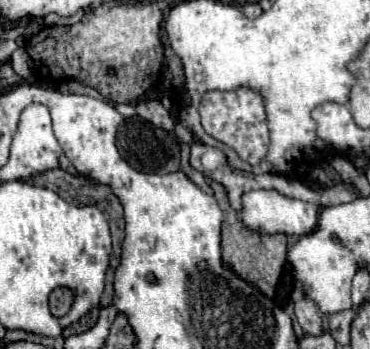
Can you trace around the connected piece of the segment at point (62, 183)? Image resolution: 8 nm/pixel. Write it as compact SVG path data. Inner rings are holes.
M51 169L51 171L43 171L43 173L37 173L37 175L31 175L31 185L39 185L43 189L51 189L55 193L59 193L65 201L73 201L75 205L95 205L103 211L103 215L107 217L109 221L109 227L111 227L111 235L113 235L113 253L111 253L111 267L115 269L119 265L119 259L121 259L121 243L125 239L125 219L123 219L123 205L119 201L119 197L111 191L109 185L103 185L103 183L97 183L85 175L71 175L63 169Z

